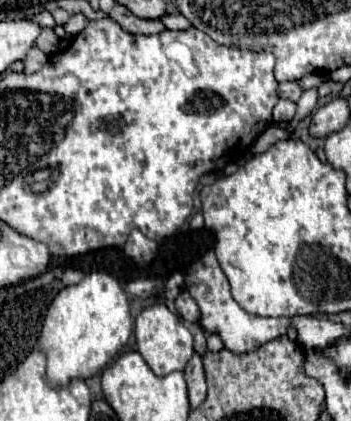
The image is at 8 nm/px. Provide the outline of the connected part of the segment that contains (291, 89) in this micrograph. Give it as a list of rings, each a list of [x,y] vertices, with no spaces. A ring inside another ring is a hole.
[[[285,82],[285,84],[279,84],[279,96],[281,98],[287,98],[287,100],[293,100],[297,102],[303,94],[303,88],[299,86],[299,82]]]

